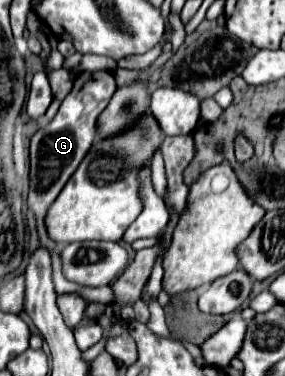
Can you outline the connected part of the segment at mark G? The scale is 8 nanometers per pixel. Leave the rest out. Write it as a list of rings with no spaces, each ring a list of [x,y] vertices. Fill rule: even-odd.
[[[107,70],[81,72],[75,78],[73,88],[67,94],[67,98],[61,102],[61,108],[55,114],[55,118],[47,126],[39,128],[33,134],[33,138],[31,138],[31,188],[29,188],[29,198],[27,198],[29,208],[37,216],[37,228],[39,228],[41,244],[47,246],[47,250],[51,252],[51,258],[53,258],[53,284],[55,284],[55,292],[57,294],[67,294],[67,292],[69,294],[81,294],[81,298],[85,298],[89,302],[103,302],[103,304],[107,304],[107,294],[105,292],[109,290],[109,286],[85,288],[85,286],[79,286],[79,284],[69,282],[69,280],[63,278],[59,250],[57,250],[57,244],[47,238],[47,232],[45,232],[45,226],[43,226],[43,218],[45,218],[47,208],[59,196],[59,192],[63,190],[63,186],[73,176],[73,172],[77,170],[77,166],[85,158],[87,150],[91,148],[91,144],[93,144],[93,140],[97,136],[95,134],[95,120],[105,110],[105,106],[109,104],[115,88],[117,88],[115,78]]]

